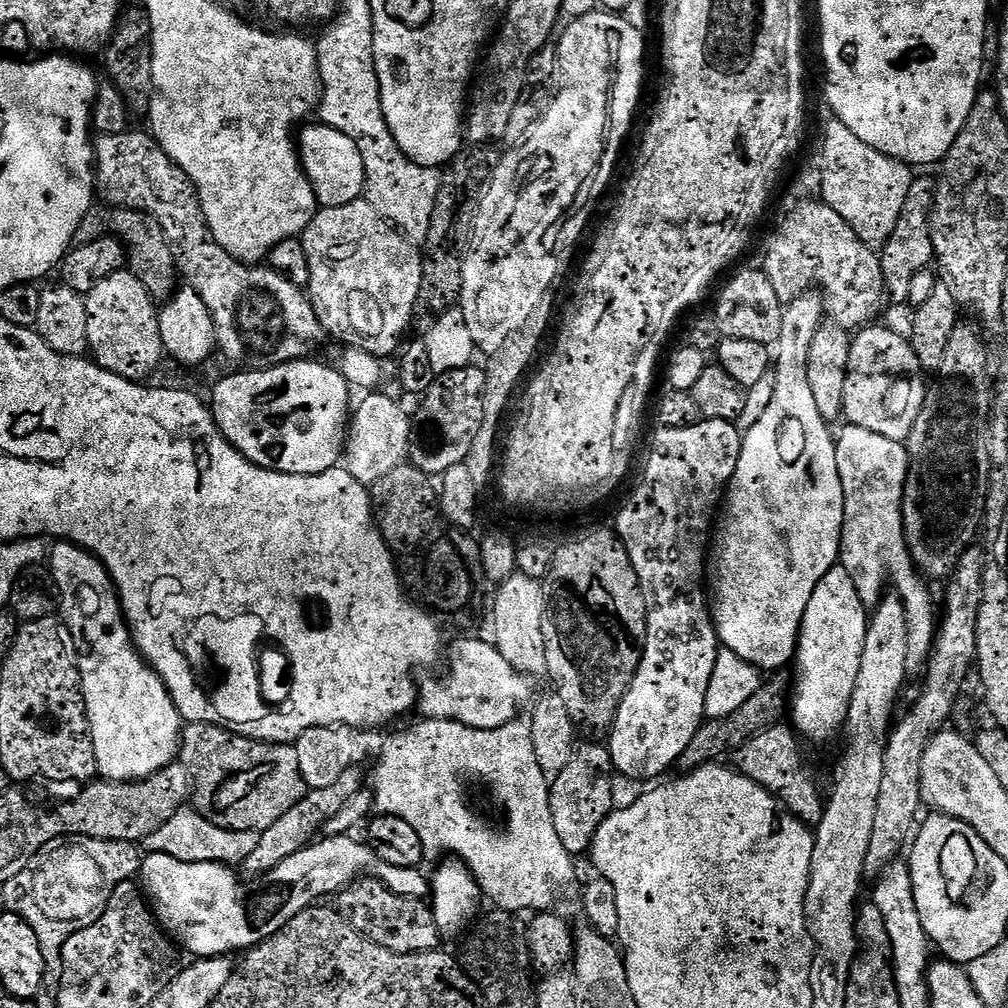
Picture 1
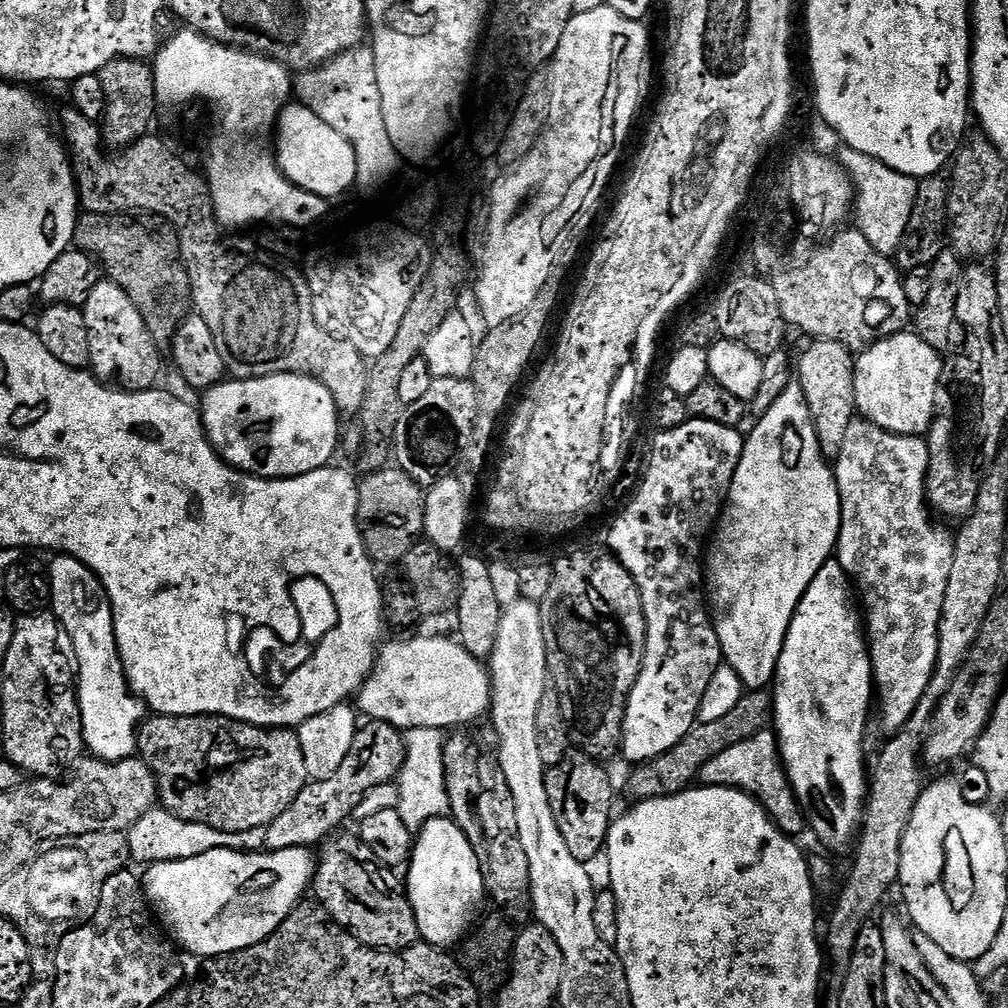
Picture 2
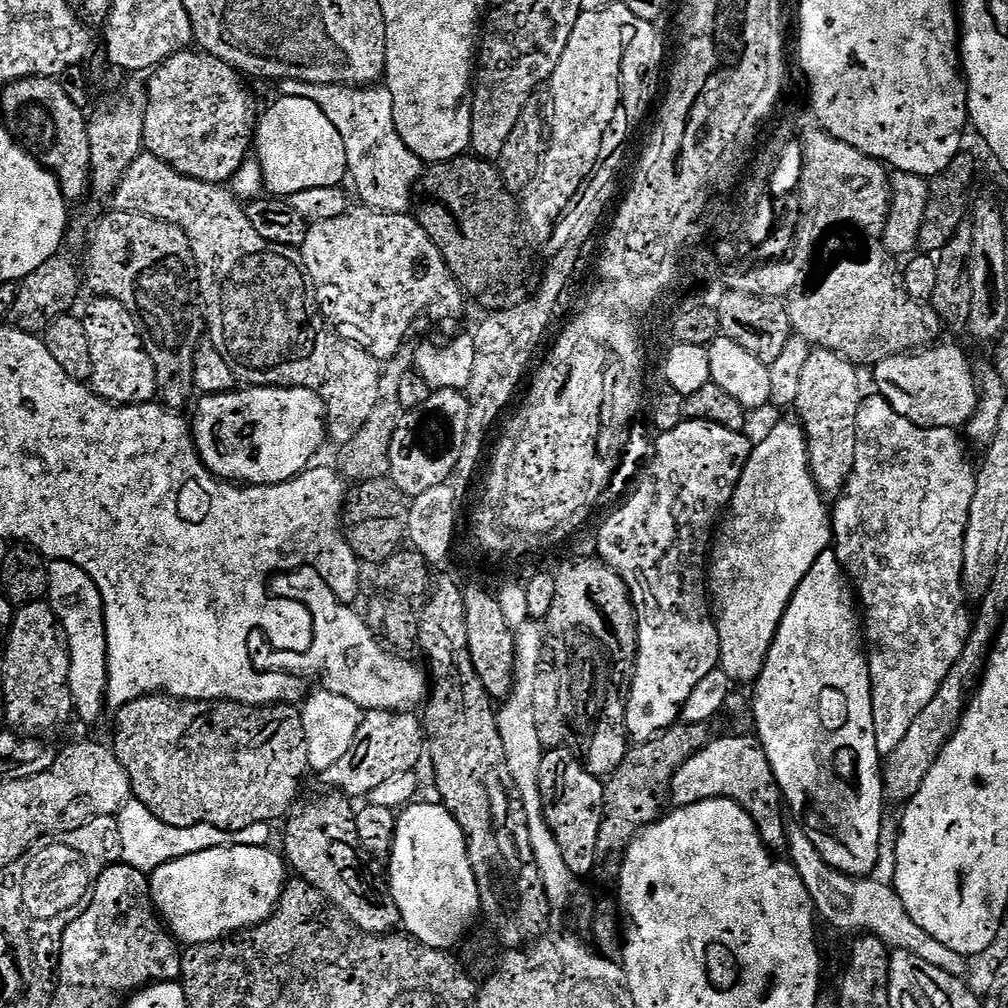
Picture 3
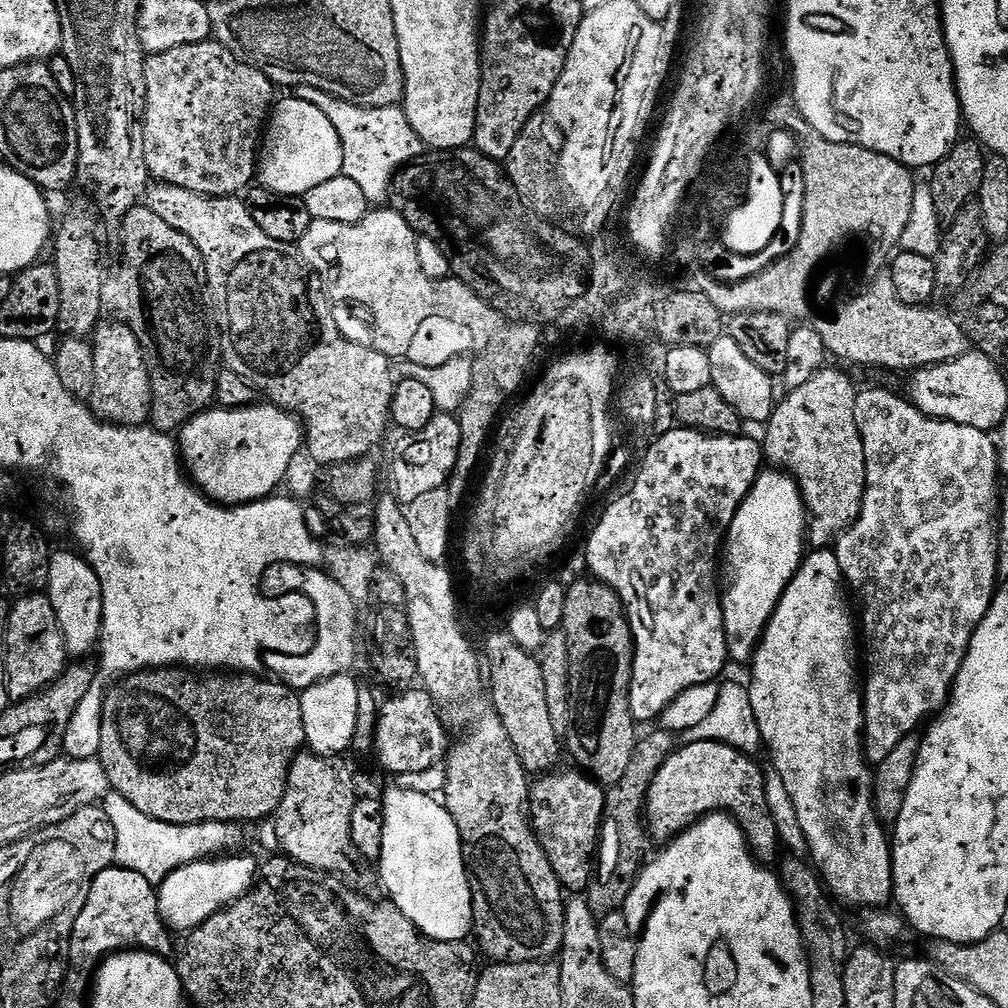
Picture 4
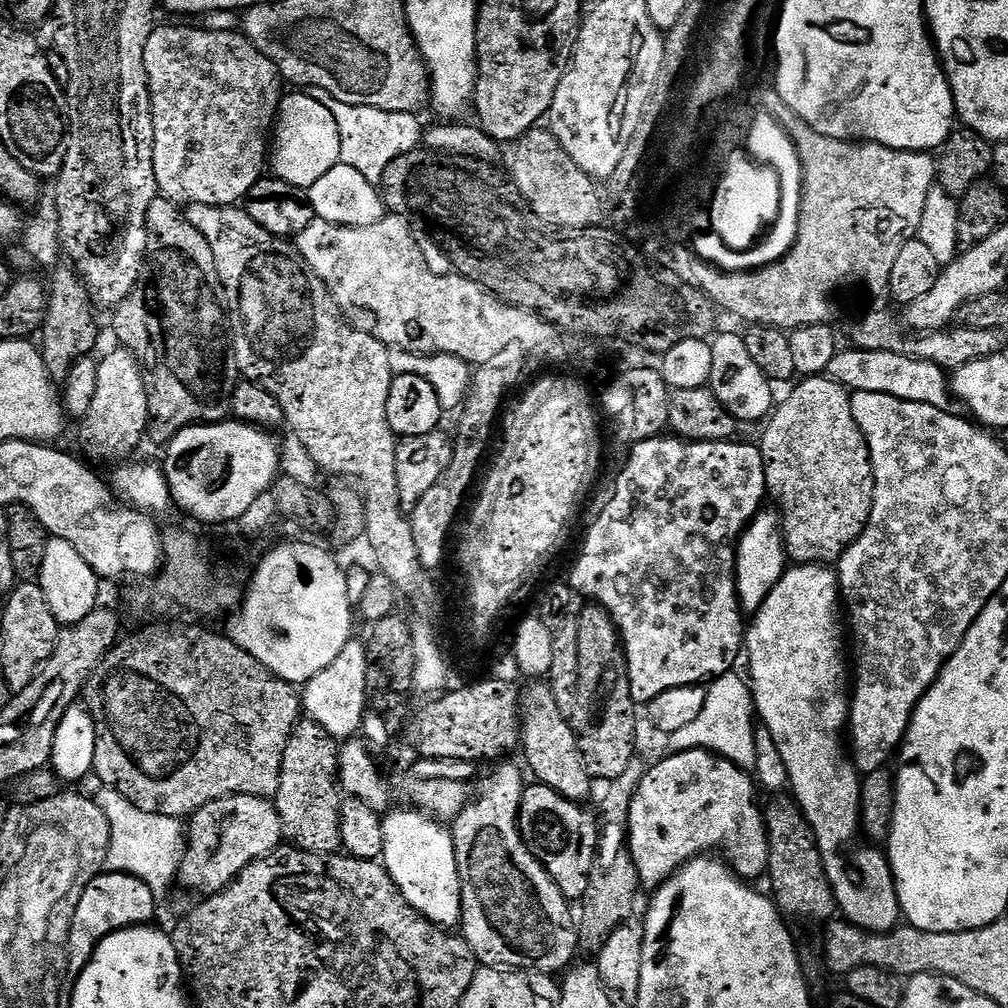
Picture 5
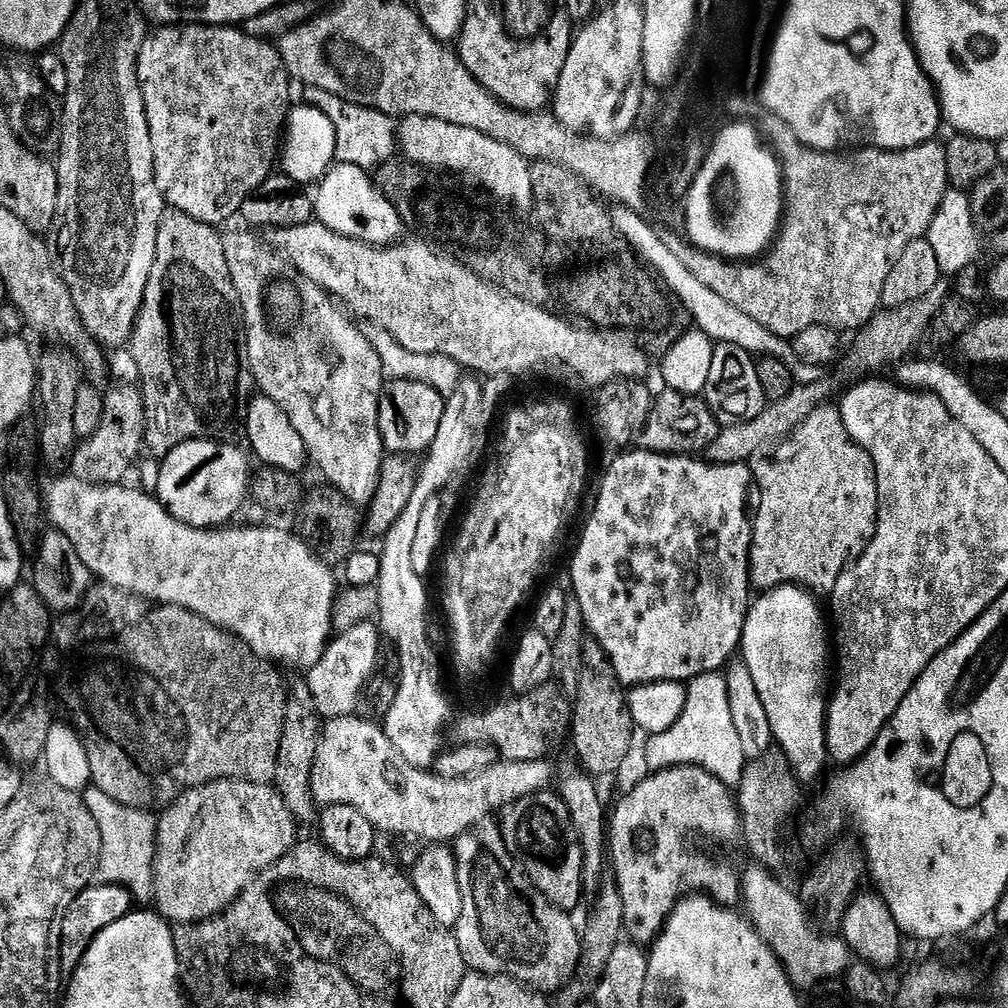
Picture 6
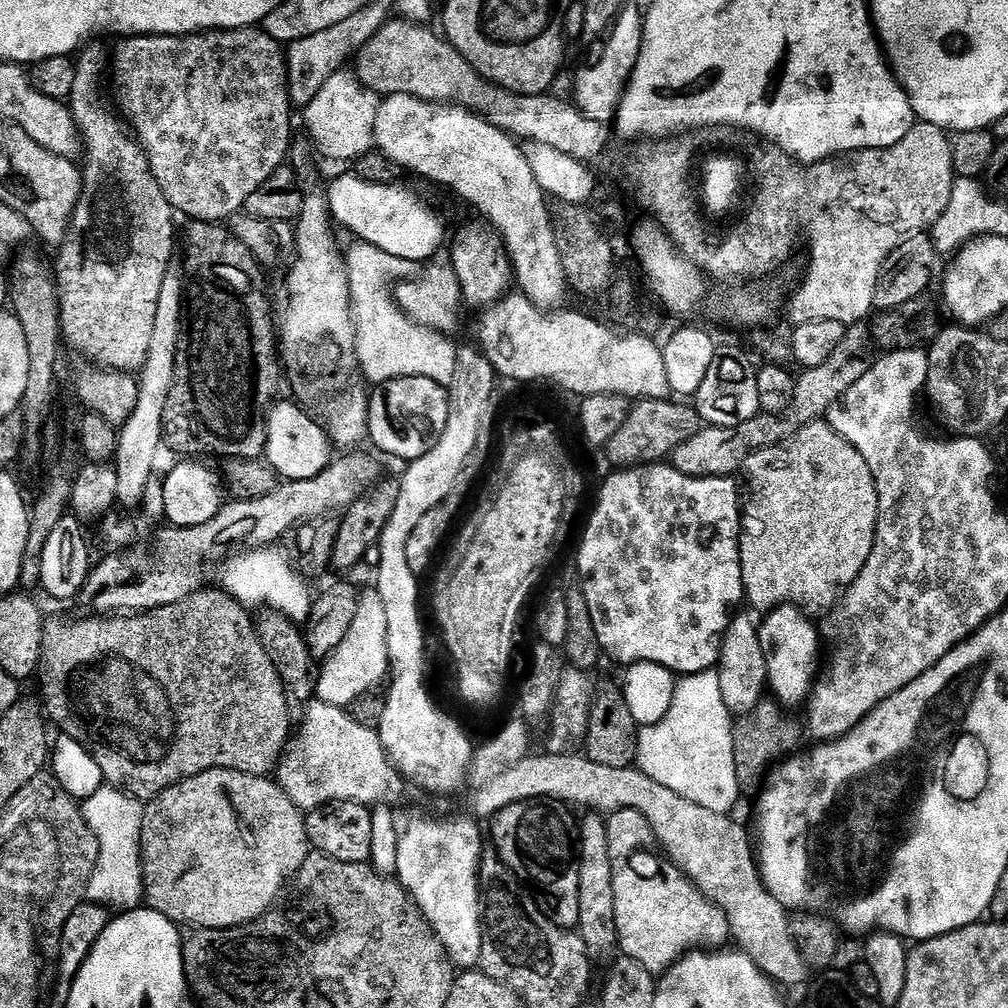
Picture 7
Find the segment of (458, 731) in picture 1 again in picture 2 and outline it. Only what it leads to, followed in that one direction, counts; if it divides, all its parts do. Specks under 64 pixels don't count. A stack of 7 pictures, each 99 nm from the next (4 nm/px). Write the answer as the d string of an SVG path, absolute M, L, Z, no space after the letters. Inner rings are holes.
M410 729L403 733L405 742L405 762L398 775L400 790L399 810L402 822L413 830L419 830L428 820L447 817L448 791L444 777L445 733L438 729Z

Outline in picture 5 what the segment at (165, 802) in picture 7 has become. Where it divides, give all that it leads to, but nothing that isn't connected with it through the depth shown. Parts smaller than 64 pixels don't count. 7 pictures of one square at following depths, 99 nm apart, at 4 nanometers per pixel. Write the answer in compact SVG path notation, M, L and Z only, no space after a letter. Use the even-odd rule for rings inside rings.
M227 796L210 802L192 813L186 824L186 847L180 859L178 884L192 892L215 894L227 888L248 864L255 864L263 856L271 856L275 848L281 847L284 831L275 803L262 796Z

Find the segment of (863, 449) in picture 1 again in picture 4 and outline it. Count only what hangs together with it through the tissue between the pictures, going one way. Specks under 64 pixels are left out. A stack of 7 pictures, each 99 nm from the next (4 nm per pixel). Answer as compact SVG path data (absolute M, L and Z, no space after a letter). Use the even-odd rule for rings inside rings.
M868 388L857 391L854 418L862 434L862 446L866 454L866 484L864 501L860 507L860 516L845 530L834 545L834 551L845 581L856 587L856 596L860 599L858 616L864 619L862 624L862 660L868 663L868 677L862 680L864 697L864 758L869 765L881 764L885 758L902 742L902 738L913 735L920 723L925 723L924 716L931 717L939 713L948 702L952 684L956 681L958 670L968 653L972 636L982 618L988 613L992 598L998 587L998 497L1000 489L1000 463L998 445L991 435L969 424L955 424L949 420L935 420L918 411L907 399L895 396L884 388Z

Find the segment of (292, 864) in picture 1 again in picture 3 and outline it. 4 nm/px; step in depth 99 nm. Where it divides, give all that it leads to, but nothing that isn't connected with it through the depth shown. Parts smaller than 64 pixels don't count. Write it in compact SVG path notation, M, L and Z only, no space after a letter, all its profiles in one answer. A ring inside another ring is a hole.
M236 844L222 848L202 850L186 858L166 862L150 874L152 902L162 917L169 932L181 945L205 944L223 940L235 933L243 932L268 919L280 901L286 887L286 861L279 851L259 848L256 844Z

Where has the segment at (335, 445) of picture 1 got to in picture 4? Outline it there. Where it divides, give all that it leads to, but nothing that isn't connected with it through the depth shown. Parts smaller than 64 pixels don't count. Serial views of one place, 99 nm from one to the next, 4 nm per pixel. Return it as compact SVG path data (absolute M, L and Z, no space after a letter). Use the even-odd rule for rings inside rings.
M257 402L251 408L212 406L209 412L203 412L189 419L178 432L182 464L192 483L209 500L225 506L253 504L255 500L273 495L281 487L290 460L302 450L301 421L271 402Z

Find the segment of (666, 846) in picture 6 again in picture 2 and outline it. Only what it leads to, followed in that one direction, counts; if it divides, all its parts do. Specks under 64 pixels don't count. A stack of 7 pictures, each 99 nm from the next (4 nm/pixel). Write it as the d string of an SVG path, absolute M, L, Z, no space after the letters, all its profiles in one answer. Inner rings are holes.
M775 731L759 732L754 734L754 738L746 738L746 742L730 746L730 750L722 750L722 754L714 754L714 758L702 766L698 780L701 785L710 788L737 788L747 796L753 796L768 811L768 816L776 823L778 830L790 837L800 838L806 832L804 812L788 781L784 759L780 757L780 741Z

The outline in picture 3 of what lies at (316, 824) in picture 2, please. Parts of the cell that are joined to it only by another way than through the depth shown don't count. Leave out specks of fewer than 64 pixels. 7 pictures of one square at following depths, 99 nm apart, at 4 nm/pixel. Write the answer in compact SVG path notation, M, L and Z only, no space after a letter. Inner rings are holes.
M369 710L362 717L358 733L345 756L338 758L320 780L349 798L366 798L374 788L393 777L415 771L426 754L426 734L421 719L412 712Z

